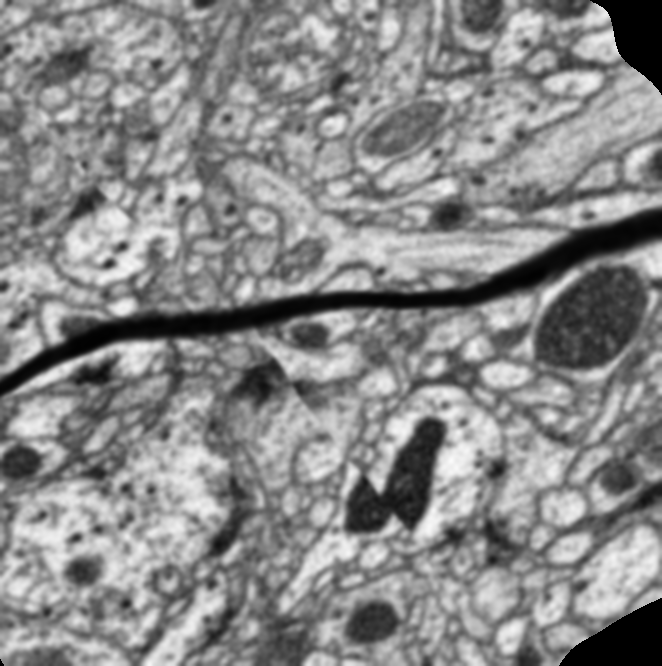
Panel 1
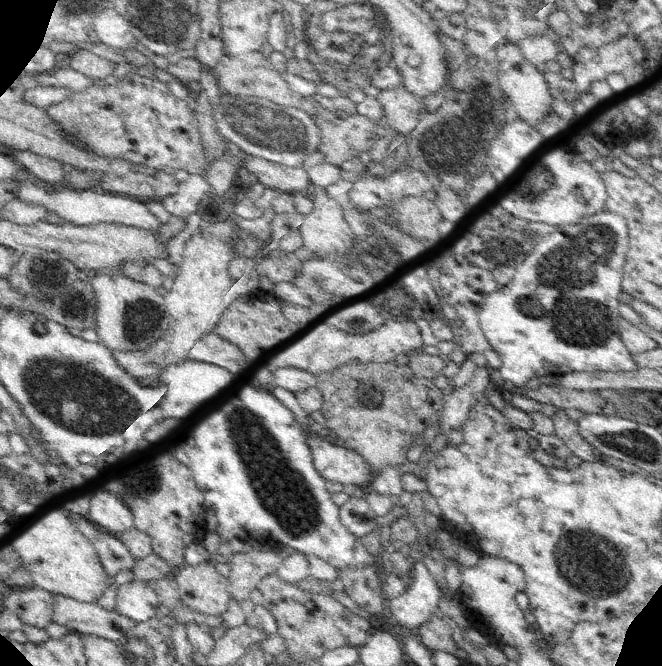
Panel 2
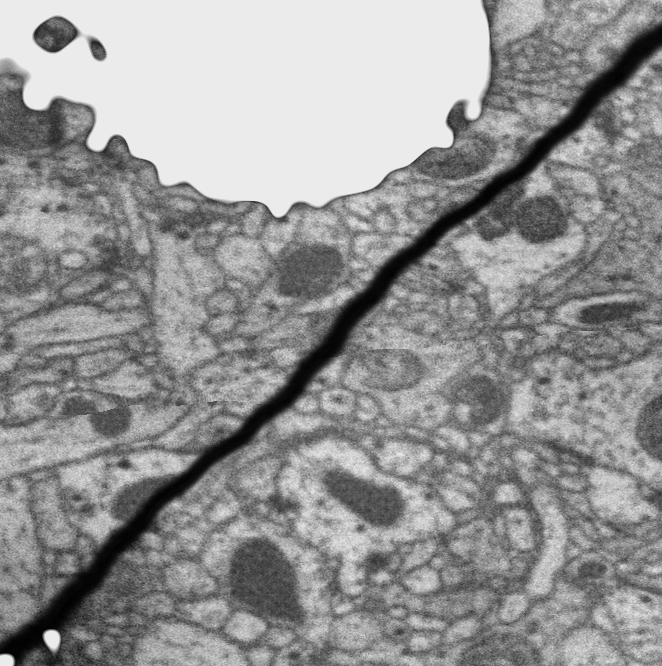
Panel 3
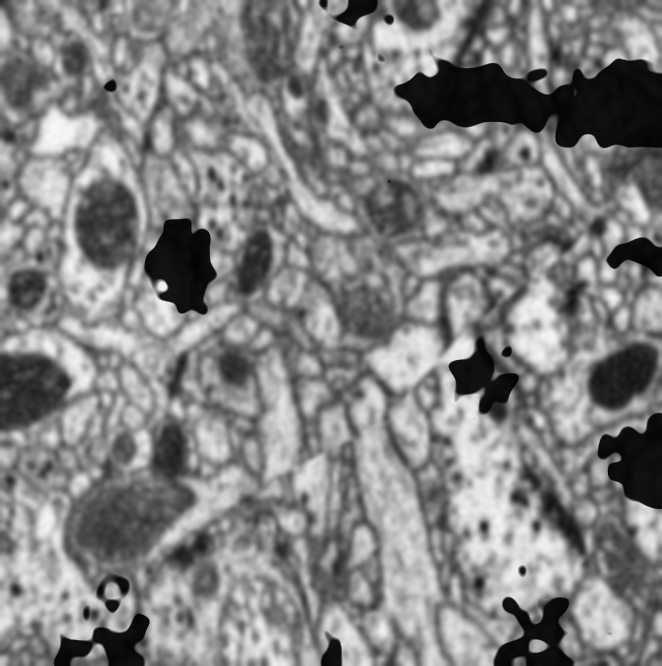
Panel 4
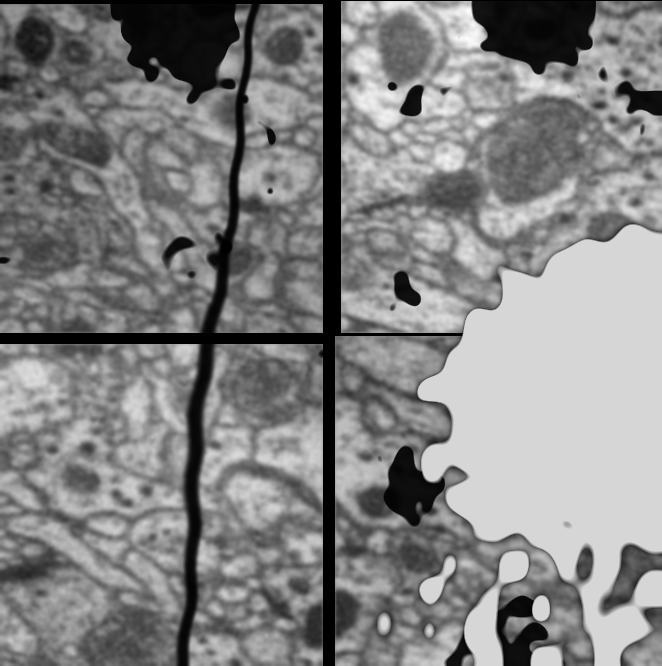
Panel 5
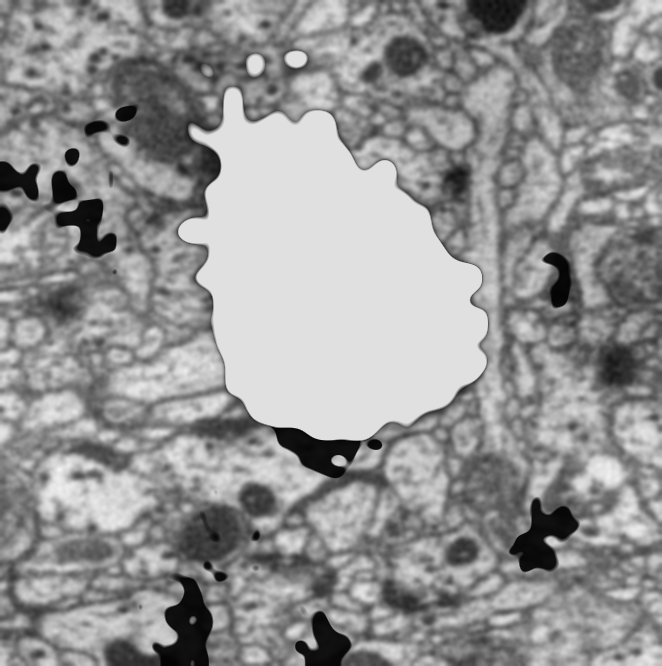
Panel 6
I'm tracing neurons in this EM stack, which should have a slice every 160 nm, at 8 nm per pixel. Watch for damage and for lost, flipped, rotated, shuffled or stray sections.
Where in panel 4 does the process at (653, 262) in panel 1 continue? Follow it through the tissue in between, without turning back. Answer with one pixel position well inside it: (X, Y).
(506, 551)

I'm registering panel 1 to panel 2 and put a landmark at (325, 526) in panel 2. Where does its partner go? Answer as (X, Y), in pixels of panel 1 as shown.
(345, 523)

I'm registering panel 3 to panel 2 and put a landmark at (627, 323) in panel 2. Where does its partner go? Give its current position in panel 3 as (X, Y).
(574, 200)

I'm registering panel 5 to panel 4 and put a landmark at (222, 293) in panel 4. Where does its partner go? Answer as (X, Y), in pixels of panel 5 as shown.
(271, 234)

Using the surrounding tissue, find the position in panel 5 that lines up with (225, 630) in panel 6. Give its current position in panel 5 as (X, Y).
(384, 643)

